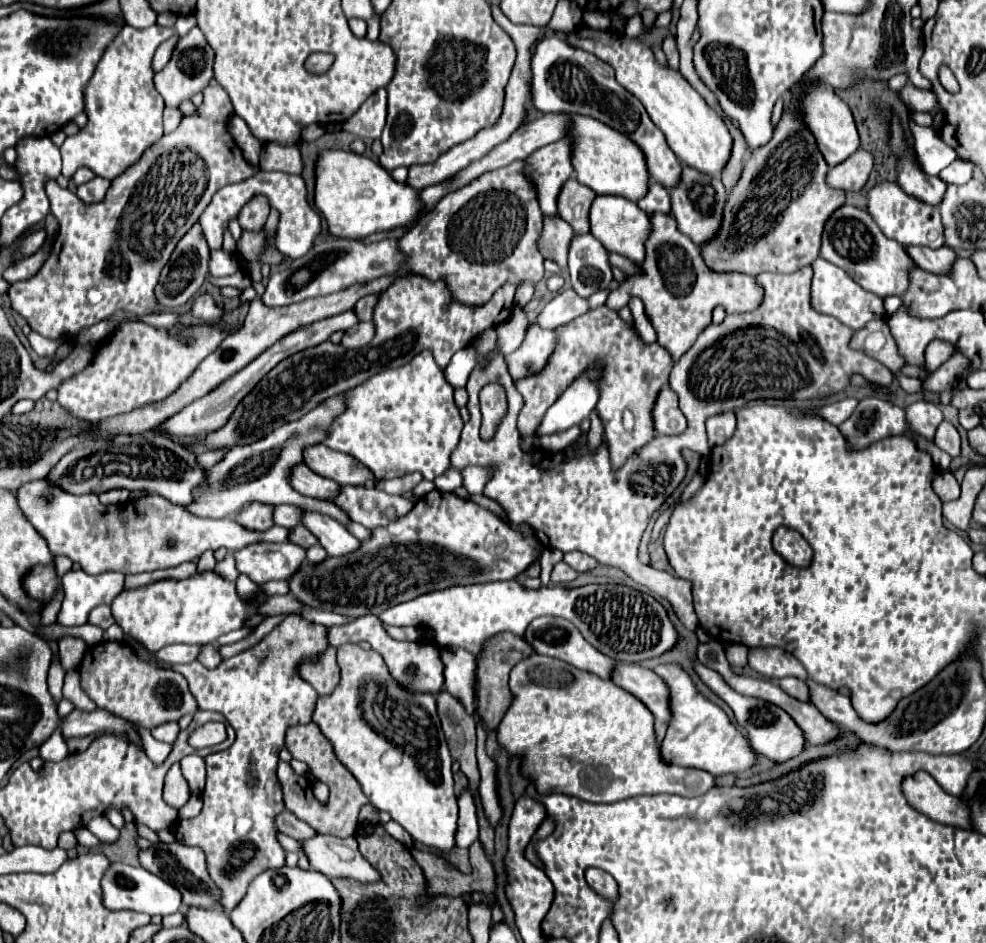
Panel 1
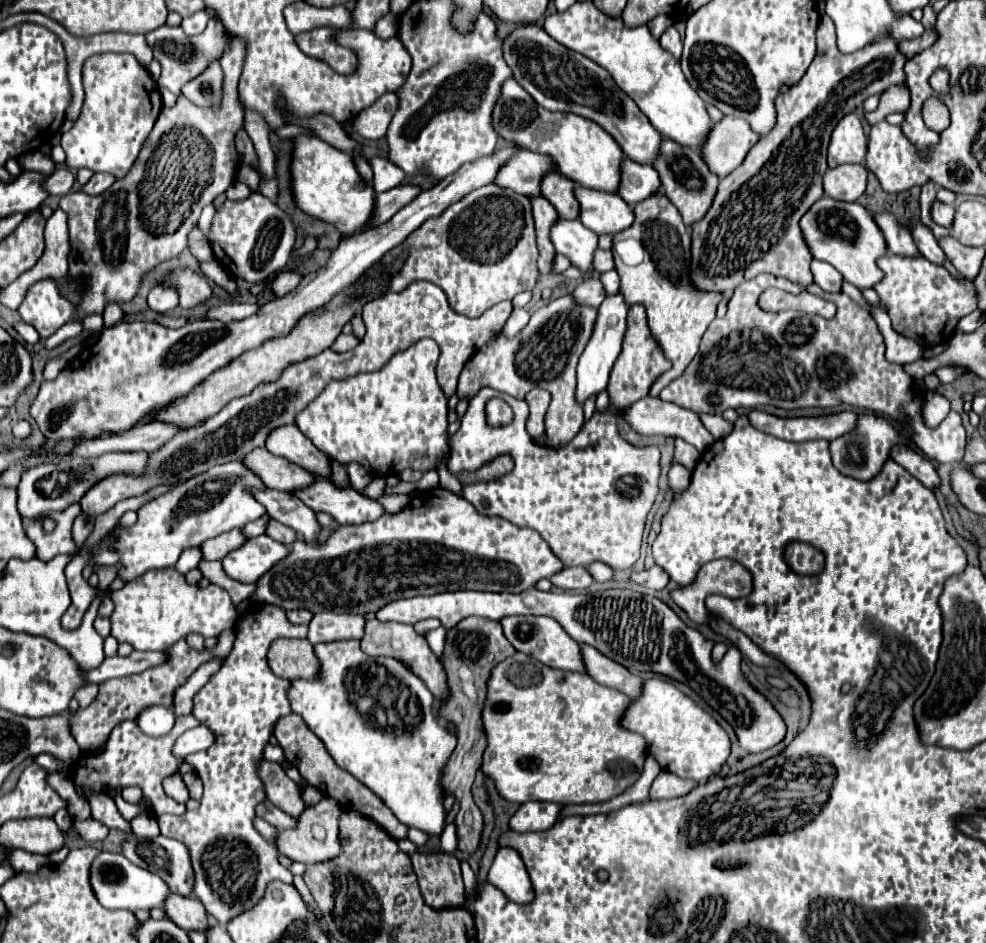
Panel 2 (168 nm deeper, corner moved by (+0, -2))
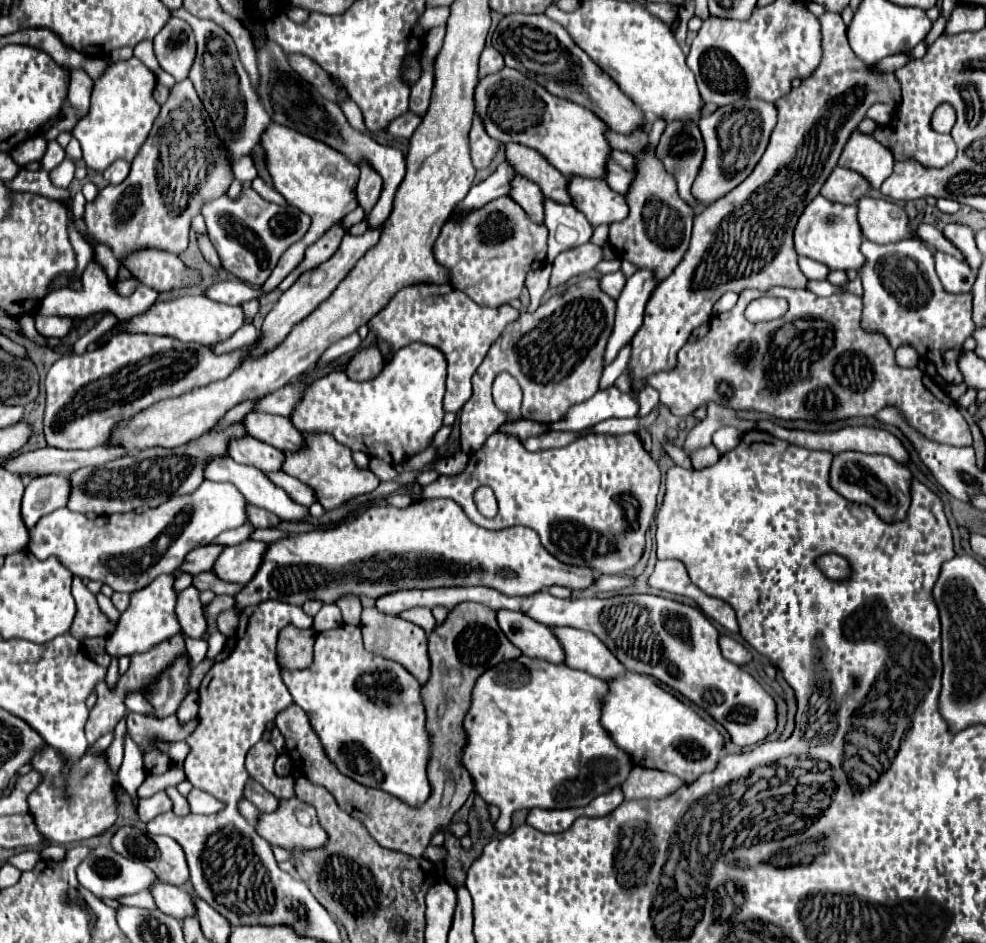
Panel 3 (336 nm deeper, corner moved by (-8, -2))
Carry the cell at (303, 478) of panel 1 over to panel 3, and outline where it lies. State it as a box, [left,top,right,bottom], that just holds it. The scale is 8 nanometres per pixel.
[228,436,284,472]

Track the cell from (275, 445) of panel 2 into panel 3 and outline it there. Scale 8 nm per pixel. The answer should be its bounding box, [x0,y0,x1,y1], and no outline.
[244,414,306,452]

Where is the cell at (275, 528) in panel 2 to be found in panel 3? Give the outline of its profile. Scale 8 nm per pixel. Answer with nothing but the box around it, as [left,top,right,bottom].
[248,506,280,528]

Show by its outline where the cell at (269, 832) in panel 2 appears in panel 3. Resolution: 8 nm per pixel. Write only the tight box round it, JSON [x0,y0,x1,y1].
[240,800,260,824]

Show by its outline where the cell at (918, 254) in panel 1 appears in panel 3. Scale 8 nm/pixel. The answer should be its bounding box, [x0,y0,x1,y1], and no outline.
[858,196,914,244]

